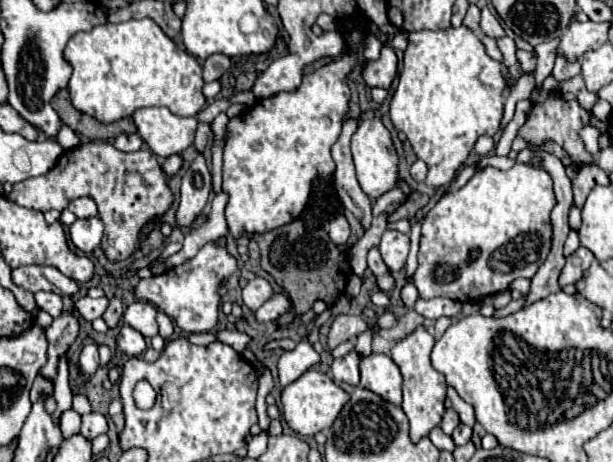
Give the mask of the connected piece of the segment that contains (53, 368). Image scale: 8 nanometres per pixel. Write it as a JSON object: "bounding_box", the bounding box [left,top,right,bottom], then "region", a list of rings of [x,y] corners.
{"bounding_box":[39,312,79,380],"region":[[[61,312],[45,332],[47,336],[47,364],[39,374],[47,380],[55,380],[59,356],[69,352],[71,342],[79,336],[79,318],[73,312]]]}

